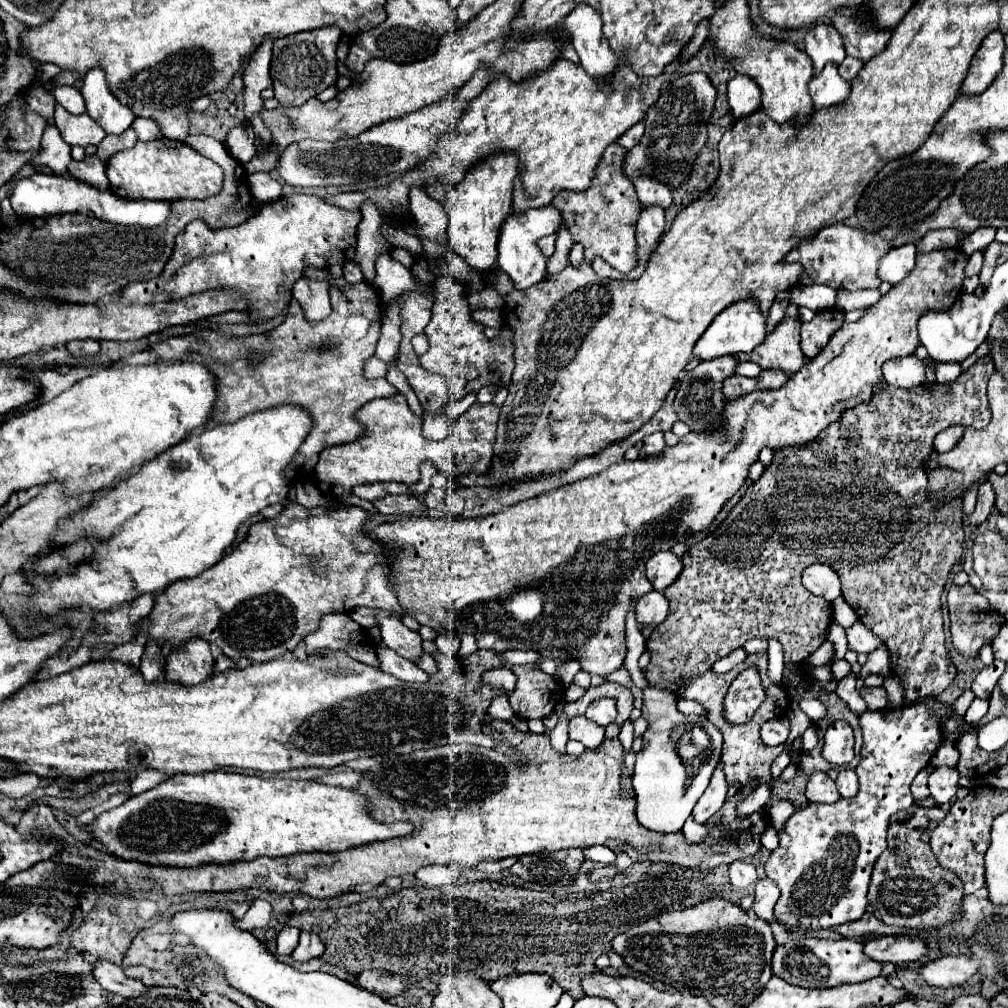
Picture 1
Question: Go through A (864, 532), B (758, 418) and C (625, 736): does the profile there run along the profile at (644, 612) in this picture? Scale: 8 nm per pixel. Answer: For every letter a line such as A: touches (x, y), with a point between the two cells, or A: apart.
A: touches (667, 614)
B: touches (643, 596)
C: apart

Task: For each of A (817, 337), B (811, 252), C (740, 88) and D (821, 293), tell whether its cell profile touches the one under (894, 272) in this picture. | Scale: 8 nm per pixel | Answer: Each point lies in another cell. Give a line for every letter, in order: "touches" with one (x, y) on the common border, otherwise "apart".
A: apart
B: touches (878, 266)
C: apart
D: apart

